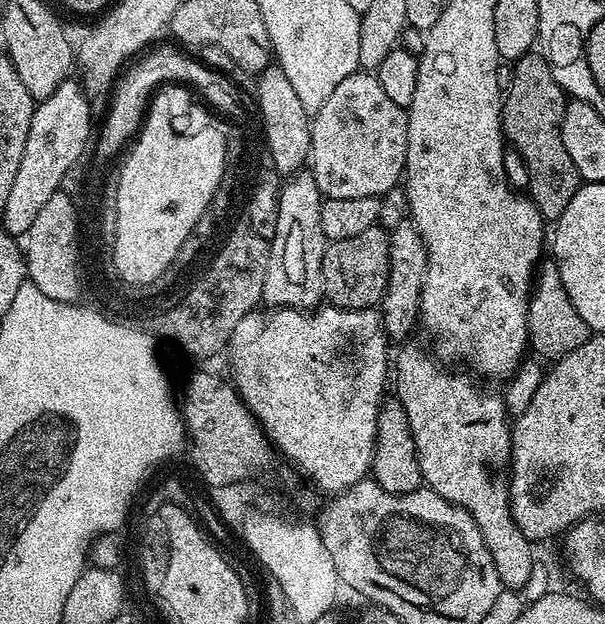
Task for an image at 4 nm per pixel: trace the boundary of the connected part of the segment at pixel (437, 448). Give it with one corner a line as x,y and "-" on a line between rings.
410,343
403,345
408,347
401,348
399,360
396,363
394,360
393,391
395,387
394,394
403,404
409,421
423,483
473,517
483,545
491,550
500,584
507,589
521,589
529,581
537,559
531,552
532,540
517,529
511,516
507,484
512,424
502,394
478,387
466,370
441,365
428,348
427,352

